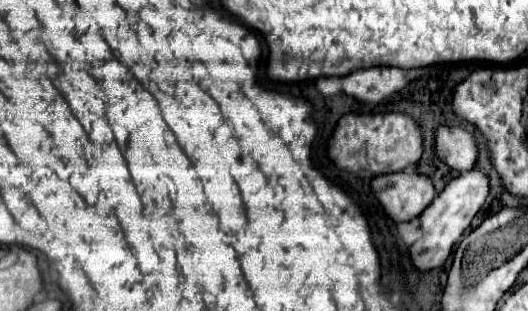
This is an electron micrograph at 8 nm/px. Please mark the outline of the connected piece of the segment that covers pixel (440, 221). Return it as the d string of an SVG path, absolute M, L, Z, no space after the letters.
M473 167L471 171L461 173L459 177L451 179L447 183L447 187L433 199L433 203L419 217L425 237L421 237L411 247L413 265L421 271L441 267L447 261L447 257L451 255L453 245L461 239L463 231L471 225L473 217L479 213L487 195L489 195L489 175L483 173L479 167Z

